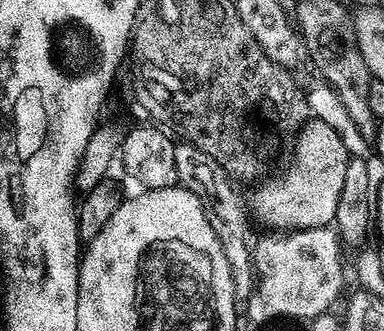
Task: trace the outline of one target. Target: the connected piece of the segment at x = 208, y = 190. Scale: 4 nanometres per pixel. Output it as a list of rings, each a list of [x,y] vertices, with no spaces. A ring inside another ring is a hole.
[[[188,142],[177,145],[175,152],[175,166],[178,183],[193,194],[203,203],[203,212],[207,222],[219,238],[223,246],[224,254],[227,257],[228,266],[231,268],[231,277],[235,277],[237,284],[237,300],[239,305],[235,311],[243,312],[243,302],[248,300],[249,283],[255,280],[255,266],[251,246],[247,244],[249,238],[249,226],[243,212],[238,194],[231,186],[232,179],[229,174],[210,155],[203,154],[201,150]]]

